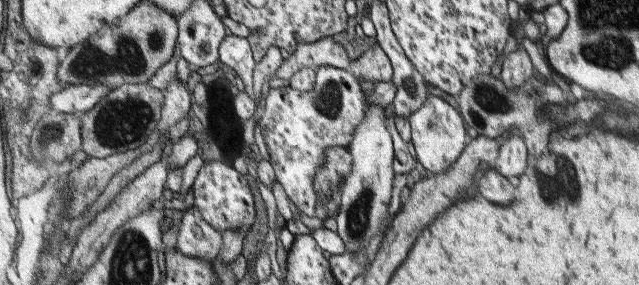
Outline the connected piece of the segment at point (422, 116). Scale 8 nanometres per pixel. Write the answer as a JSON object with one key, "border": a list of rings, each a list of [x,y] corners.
{"border":[[[429,95],[425,104],[407,117],[411,125],[411,141],[416,150],[416,159],[422,163],[428,173],[444,173],[457,157],[462,155],[463,149],[468,144],[467,130],[464,128],[465,121],[453,106],[438,96]]]}

